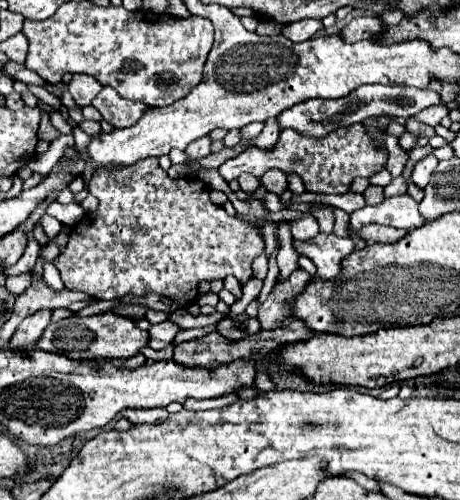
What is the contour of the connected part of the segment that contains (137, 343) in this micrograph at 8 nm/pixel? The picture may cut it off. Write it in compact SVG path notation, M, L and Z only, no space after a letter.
M106 312L106 314L94 314L88 318L64 318L56 324L50 324L46 332L42 334L38 348L46 352L66 354L68 358L84 358L84 360L96 360L96 358L130 358L138 354L144 346L148 346L150 334L146 330L140 330L138 324L126 316Z

